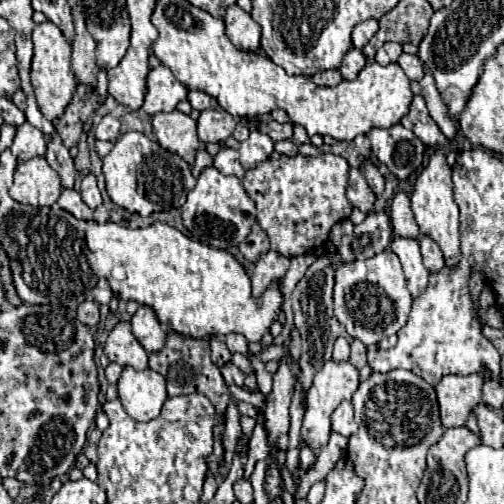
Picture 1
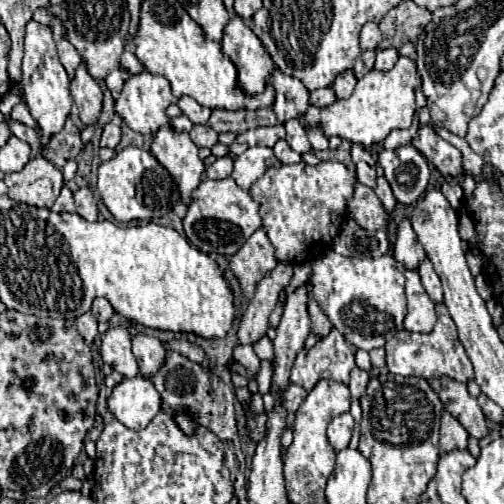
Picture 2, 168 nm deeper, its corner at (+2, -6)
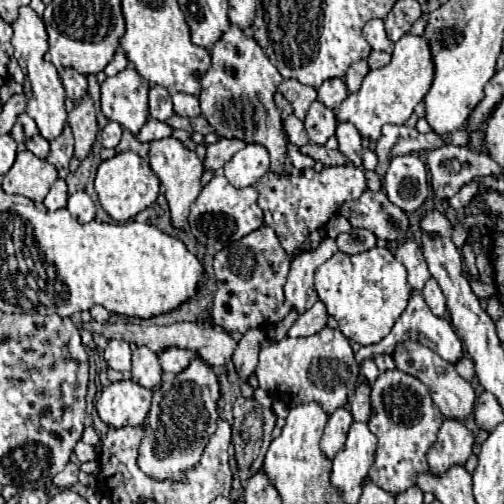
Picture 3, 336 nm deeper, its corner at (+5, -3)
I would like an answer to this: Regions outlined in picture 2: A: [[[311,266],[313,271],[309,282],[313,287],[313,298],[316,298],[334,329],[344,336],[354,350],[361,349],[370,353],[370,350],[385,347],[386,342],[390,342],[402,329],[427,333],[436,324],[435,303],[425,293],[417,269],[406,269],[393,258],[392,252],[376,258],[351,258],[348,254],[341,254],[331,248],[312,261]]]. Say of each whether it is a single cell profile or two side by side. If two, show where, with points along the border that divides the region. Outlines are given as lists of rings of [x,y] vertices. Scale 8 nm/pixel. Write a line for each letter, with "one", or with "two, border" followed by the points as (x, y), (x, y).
A: two, border (406, 269), (404, 271), (406, 312), (402, 322), (403, 328)

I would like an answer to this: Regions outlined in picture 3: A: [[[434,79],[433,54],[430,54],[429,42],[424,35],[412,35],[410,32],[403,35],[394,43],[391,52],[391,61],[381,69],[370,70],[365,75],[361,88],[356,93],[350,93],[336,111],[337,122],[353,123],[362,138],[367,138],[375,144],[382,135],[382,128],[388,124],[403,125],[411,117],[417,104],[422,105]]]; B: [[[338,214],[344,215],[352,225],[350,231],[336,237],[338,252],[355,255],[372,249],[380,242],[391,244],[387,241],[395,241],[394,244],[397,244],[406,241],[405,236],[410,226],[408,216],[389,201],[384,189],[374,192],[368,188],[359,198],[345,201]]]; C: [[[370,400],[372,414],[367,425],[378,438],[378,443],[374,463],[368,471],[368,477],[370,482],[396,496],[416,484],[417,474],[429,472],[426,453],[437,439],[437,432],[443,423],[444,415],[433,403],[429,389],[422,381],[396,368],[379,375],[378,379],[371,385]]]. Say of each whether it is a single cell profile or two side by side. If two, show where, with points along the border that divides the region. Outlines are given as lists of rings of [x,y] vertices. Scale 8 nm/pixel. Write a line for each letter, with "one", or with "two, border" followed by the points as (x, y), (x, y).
A: one
B: two, border (352, 227), (366, 228), (380, 241)
C: one

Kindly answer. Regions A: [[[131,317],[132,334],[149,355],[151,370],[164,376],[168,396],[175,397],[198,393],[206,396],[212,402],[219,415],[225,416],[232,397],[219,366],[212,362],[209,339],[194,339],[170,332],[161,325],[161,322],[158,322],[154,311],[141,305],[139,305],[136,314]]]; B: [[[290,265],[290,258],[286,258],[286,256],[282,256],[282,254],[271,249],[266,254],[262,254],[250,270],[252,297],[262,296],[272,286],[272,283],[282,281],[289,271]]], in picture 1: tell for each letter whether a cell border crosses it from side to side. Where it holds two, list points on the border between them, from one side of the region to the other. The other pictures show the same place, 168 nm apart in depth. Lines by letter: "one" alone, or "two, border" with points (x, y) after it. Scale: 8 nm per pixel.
A: two, border (168, 331), (163, 347), (149, 355)
B: one

